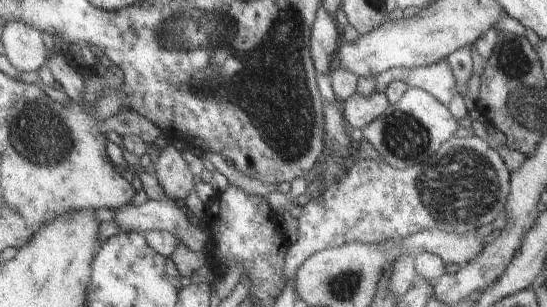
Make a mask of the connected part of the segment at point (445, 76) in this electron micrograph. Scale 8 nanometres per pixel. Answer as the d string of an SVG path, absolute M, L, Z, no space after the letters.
M447 58L430 65L416 68L390 68L374 76L374 91L384 92L385 87L395 79L404 81L409 87L423 89L443 103L449 105L457 94L456 79Z

